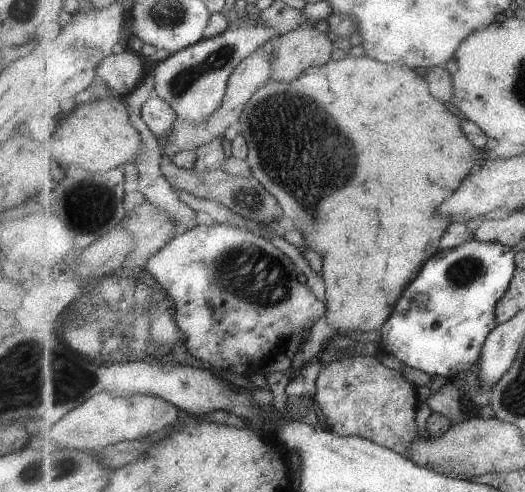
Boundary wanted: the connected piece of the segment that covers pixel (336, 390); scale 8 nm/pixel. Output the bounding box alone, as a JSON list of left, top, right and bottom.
[314,357,419,458]

